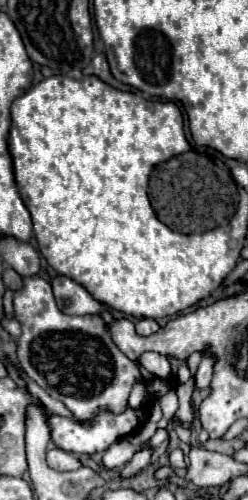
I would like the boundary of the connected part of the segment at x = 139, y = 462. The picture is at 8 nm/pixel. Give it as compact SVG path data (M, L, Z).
M142 443L142 449L134 453L134 457L132 457L132 461L130 461L128 465L124 465L122 477L132 477L132 475L140 473L140 471L150 463L152 453L154 453L154 449L152 449L148 443Z

